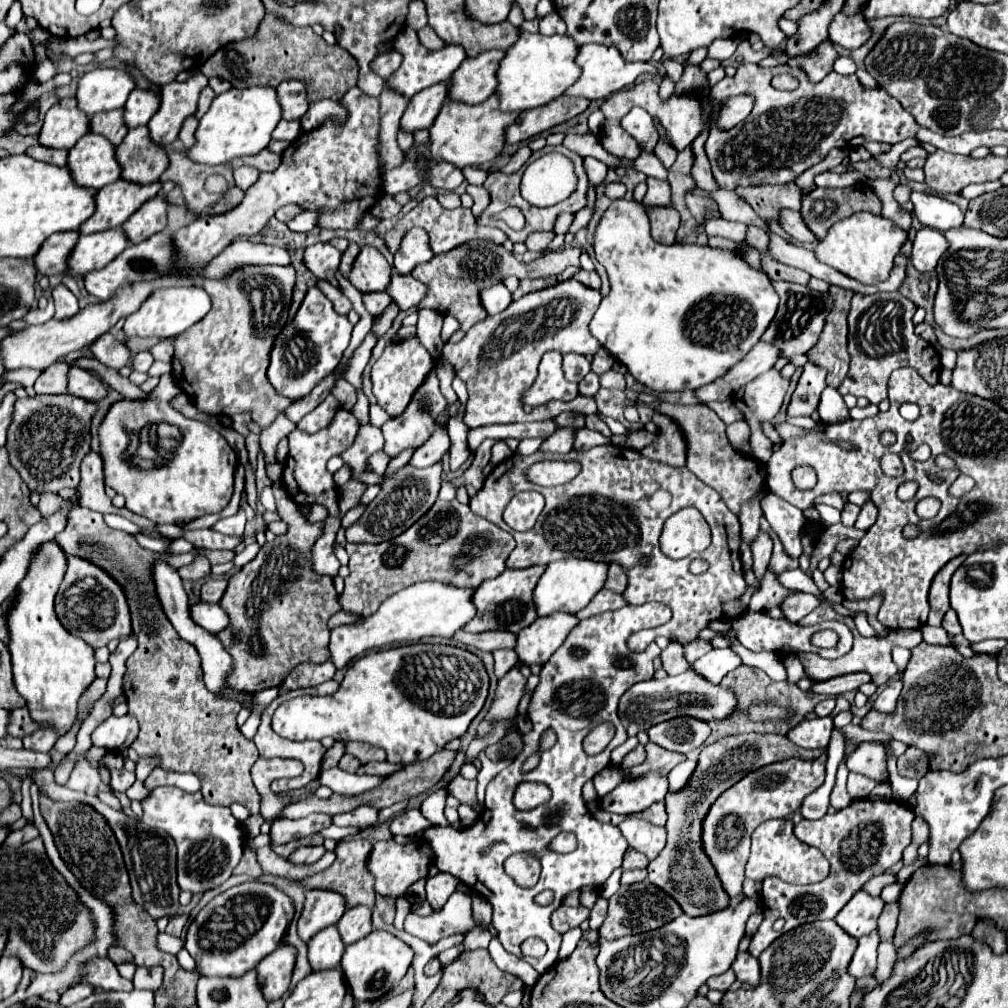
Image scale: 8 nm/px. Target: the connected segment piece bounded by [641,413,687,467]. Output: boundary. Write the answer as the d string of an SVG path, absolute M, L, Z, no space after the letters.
M653 415L653 421L659 425L657 439L645 447L641 453L649 459L657 459L661 463L669 463L675 467L683 467L687 459L687 443L681 427L665 415Z

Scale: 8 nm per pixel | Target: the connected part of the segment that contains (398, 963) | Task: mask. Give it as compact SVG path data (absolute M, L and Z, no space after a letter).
M373 931L365 939L347 945L345 955L341 959L341 967L353 991L355 1001L373 1001L385 997L393 989L393 983L399 983L405 977L413 961L413 955L415 953L407 943L403 943L399 937L387 931Z

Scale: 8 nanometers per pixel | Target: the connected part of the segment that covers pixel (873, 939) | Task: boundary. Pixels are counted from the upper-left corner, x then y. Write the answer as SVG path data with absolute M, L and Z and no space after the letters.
M871 931L869 935L859 939L859 947L853 955L853 961L849 965L849 973L853 977L865 977L865 975L873 975L877 969L877 947L881 943L879 931Z

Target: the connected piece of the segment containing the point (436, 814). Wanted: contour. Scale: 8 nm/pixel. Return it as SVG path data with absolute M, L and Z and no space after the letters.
M437 789L421 803L419 811L423 813L425 819L431 821L431 825L449 825L444 816L445 797L447 797L447 793L443 789Z

